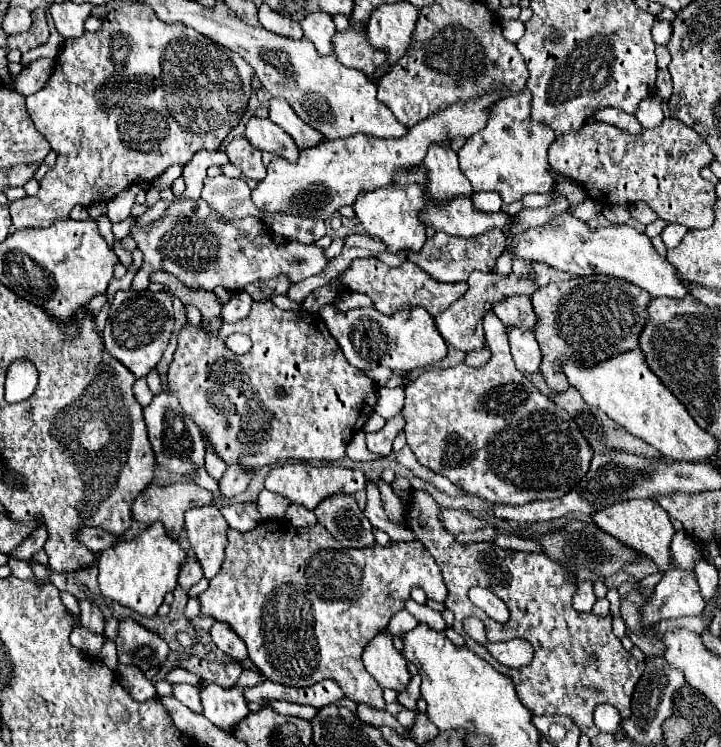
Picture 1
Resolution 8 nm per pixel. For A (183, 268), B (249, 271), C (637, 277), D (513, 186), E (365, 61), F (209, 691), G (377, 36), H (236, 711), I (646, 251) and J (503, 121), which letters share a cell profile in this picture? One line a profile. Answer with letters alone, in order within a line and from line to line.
A B
C I
D J
E
F H
G

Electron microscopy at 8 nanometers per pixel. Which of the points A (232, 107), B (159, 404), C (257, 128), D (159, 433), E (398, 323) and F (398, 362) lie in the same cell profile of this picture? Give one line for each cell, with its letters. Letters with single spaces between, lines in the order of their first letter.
A
B D
C
E F

